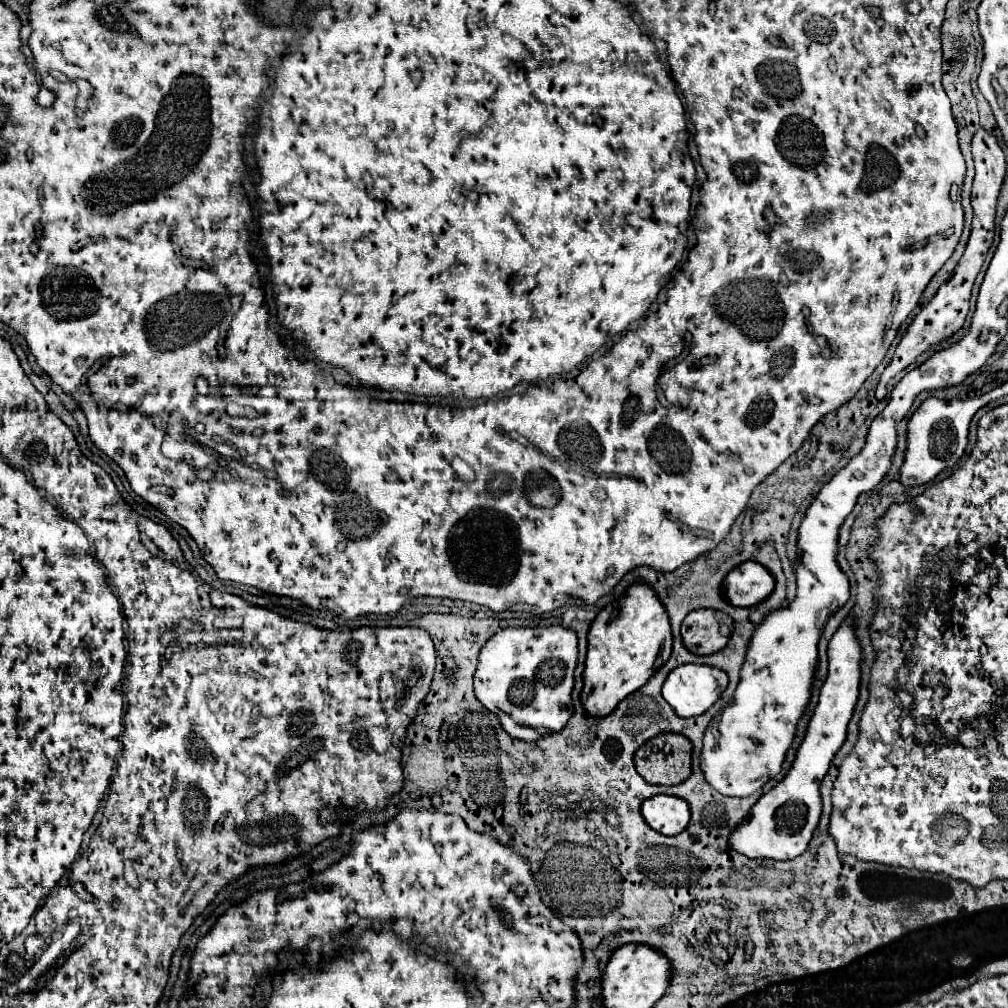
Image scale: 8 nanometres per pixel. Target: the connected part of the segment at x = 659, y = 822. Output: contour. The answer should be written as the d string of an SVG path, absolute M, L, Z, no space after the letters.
M665 794L645 800L641 804L641 814L653 830L665 836L683 832L691 820L691 808L683 798Z

